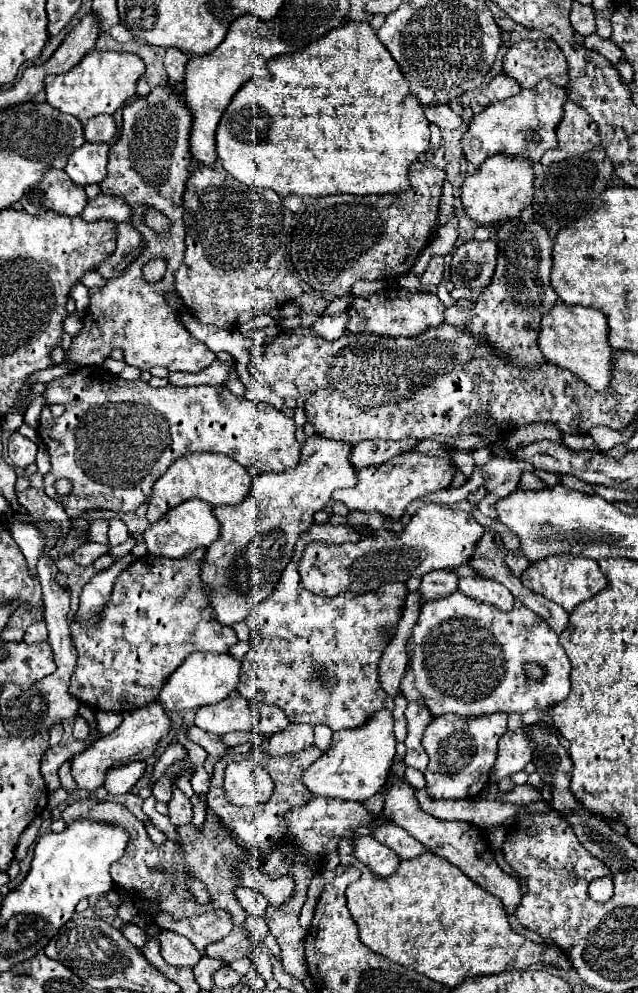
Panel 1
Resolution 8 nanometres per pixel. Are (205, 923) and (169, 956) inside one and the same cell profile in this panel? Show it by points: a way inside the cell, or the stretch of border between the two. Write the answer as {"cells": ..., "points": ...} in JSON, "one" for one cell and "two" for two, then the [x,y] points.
{"cells":"two","points":[[162,930],[174,931],[179,935],[184,935],[199,951],[204,952]]}

